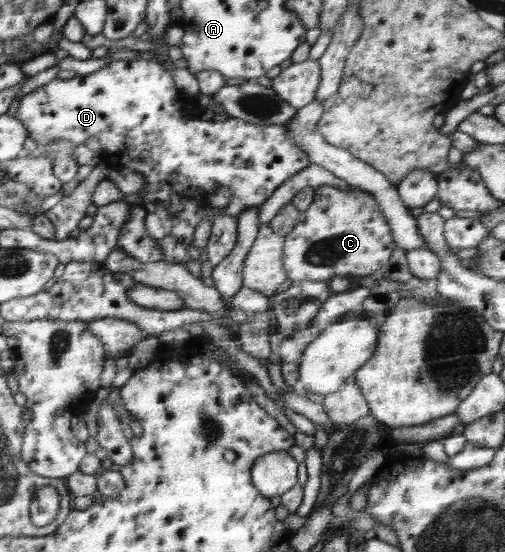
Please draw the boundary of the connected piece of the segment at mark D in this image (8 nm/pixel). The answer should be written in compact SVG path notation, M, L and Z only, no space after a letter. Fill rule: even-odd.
M139 59L122 61L116 60L109 63L106 67L100 68L100 70L87 74L77 75L70 79L53 79L47 84L44 84L38 89L33 90L31 93L25 94L20 98L20 105L18 106L17 120L21 121L22 125L26 125L26 128L30 130L30 138L36 142L36 148L30 154L34 157L44 155L44 152L50 148L50 144L58 143L58 140L68 140L76 146L86 144L86 140L94 138L98 140L101 148L104 150L105 155L120 154L122 158L116 158L118 164L114 166L120 166L120 162L124 160L124 154L130 154L132 156L138 156L136 160L142 162L142 168L133 168L134 172L142 174L146 183L142 185L142 189L136 192L136 195L140 196L140 202L144 206L146 211L146 218L144 219L146 232L158 240L158 245L161 246L162 253L166 254L166 262L178 263L182 262L185 265L190 260L190 254L188 248L193 243L193 234L196 232L196 226L200 222L213 223L218 216L232 216L237 219L241 216L242 212L248 210L248 208L260 207L262 203L267 202L270 195L285 183L288 179L292 179L298 172L304 171L310 166L312 161L309 159L309 153L294 143L294 140L290 139L289 129L286 125L258 125L250 121L240 120L238 118L230 117L226 122L214 122L211 120L186 120L186 94L180 94L180 90L176 90L174 86L174 80L172 76L160 66L160 62L150 59Z

